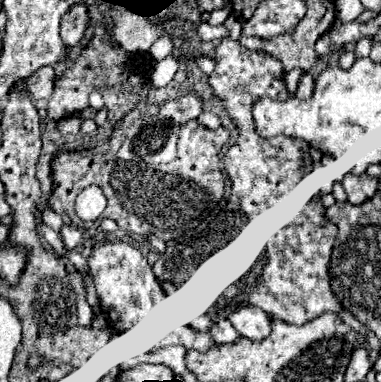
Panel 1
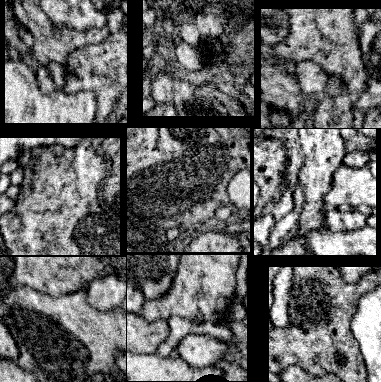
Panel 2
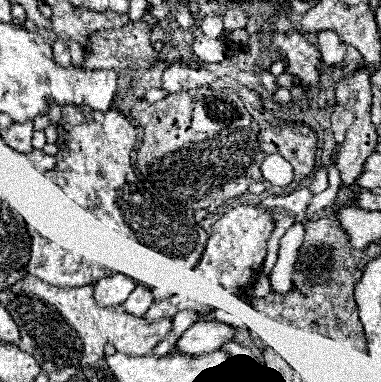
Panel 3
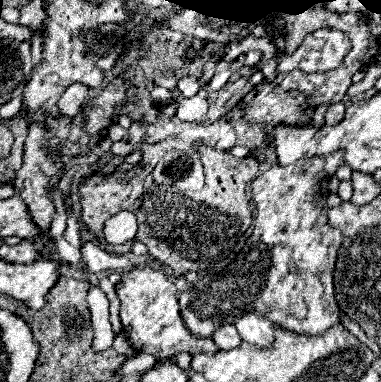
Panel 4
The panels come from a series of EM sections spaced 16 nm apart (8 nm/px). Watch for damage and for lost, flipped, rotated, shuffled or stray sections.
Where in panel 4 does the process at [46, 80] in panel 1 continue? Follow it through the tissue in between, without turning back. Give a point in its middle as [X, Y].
[76, 96]

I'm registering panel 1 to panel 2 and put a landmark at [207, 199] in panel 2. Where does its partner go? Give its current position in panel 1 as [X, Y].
[124, 211]

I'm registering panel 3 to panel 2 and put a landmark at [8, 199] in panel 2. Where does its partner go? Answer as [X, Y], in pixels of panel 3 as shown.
[47, 156]

